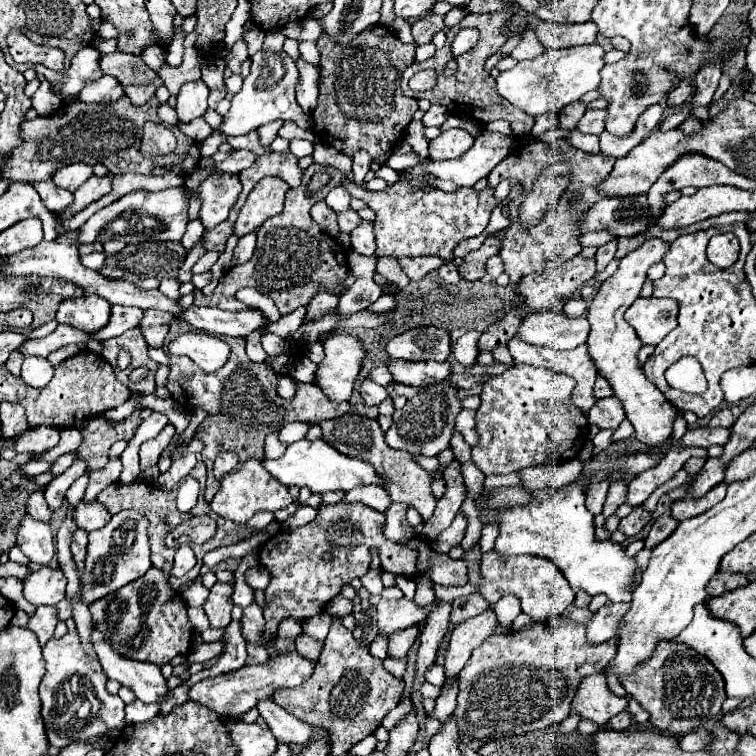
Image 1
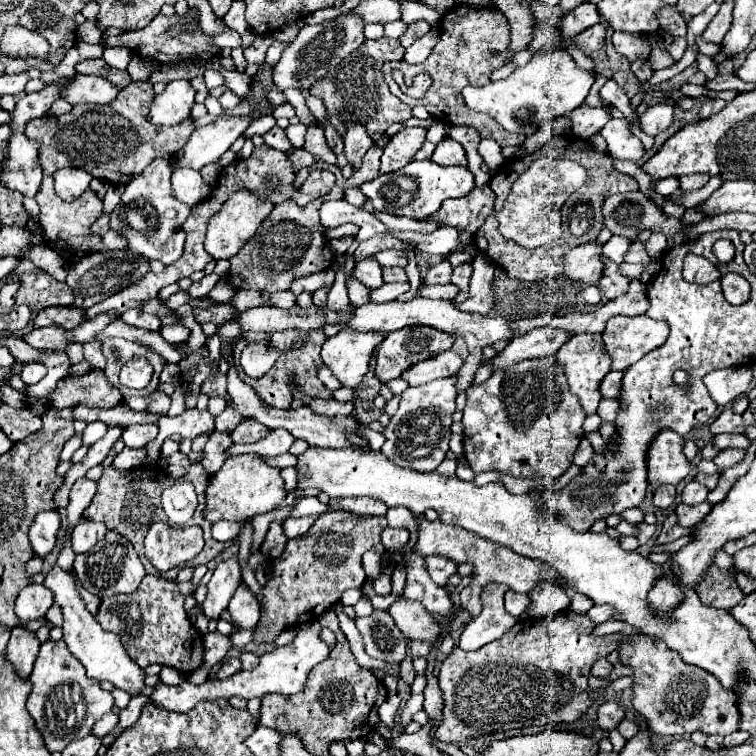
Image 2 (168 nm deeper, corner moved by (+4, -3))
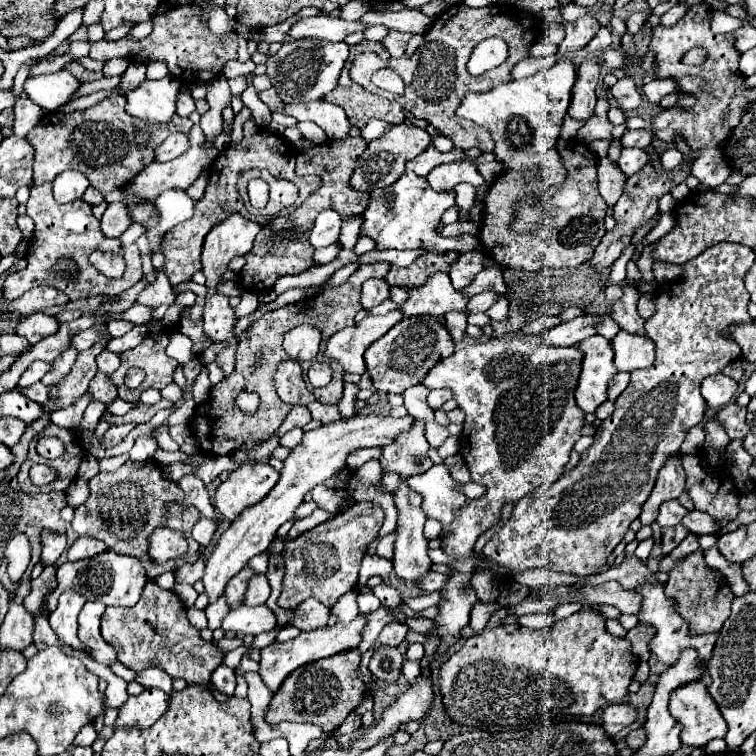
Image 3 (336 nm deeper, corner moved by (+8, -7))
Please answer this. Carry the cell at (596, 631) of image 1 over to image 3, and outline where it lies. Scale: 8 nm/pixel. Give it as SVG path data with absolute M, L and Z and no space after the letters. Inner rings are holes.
M702 681L672 691L670 713L682 725L680 739L692 747L704 747L710 739L724 737L728 727Z

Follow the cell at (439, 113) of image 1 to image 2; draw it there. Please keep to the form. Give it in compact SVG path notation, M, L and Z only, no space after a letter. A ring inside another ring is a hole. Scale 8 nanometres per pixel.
M424 127L398 131L384 147L384 153L380 159L380 173L394 173L406 167L414 159L416 149L424 145L424 141L426 141Z

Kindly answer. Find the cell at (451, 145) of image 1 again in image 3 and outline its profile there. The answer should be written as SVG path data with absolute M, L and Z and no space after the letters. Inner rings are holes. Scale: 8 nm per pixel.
M468 161L438 165L436 169L432 169L432 173L428 173L426 179L428 179L428 183L434 191L452 191L462 181L470 183L474 187L484 187L486 185L486 181L478 173L476 165L468 163Z

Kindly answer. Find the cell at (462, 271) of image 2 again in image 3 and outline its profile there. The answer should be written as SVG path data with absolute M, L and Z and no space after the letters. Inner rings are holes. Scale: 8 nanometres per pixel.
M450 311L446 315L446 325L448 325L448 329L450 329L450 333L452 333L452 337L454 337L456 343L462 341L462 337L464 337L466 317L468 317L466 311Z

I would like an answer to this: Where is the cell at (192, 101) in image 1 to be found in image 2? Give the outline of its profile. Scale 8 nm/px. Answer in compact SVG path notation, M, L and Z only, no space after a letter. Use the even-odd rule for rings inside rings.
M170 81L166 89L154 97L148 121L154 125L178 125L184 117L190 115L190 107L194 105L196 91L188 81Z

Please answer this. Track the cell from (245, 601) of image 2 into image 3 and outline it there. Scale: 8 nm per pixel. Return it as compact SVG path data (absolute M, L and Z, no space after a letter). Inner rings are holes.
M244 567L236 577L232 577L226 585L226 593L224 597L228 599L228 605L230 609L234 607L240 607L244 603L244 597L246 597L246 589L248 589L248 581L252 577L252 569L250 567Z

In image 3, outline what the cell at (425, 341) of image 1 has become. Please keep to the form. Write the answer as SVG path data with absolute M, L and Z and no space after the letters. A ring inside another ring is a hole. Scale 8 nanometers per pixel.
M430 315L406 317L402 319L392 333L380 337L380 341L372 343L372 347L364 353L366 369L372 377L372 383L382 393L402 393L404 389L418 385L420 379L432 369L440 359L452 355L454 341L450 333L434 321Z

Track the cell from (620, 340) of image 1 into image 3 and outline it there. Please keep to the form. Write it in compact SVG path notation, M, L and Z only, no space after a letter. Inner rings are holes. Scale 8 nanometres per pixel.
M676 455L676 457L670 457L658 473L656 485L640 513L642 525L654 523L660 503L666 499L676 499L682 493L682 489L684 489L684 467L680 465L680 455Z

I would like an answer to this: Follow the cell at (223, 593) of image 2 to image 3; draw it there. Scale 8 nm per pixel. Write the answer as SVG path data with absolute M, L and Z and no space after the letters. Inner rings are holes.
M354 415L352 419L340 419L336 423L322 425L320 429L308 431L302 437L302 443L296 445L290 455L284 461L284 467L280 471L280 481L274 485L274 489L264 497L264 501L244 509L236 521L232 521L230 529L220 537L216 549L206 559L206 573L202 577L206 593L210 603L214 603L218 597L224 595L228 579L232 579L244 565L254 557L266 551L276 537L276 531L282 523L294 517L294 511L304 501L304 495L312 491L312 487L330 481L336 471L342 469L346 463L346 457L350 451L358 447L384 447L392 443L400 431L406 431L412 423L412 417L376 417L376 415Z

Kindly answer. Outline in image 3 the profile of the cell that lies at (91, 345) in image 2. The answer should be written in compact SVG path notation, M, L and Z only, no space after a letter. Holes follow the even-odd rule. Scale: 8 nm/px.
M104 349L104 351L98 355L98 369L100 369L102 373L110 375L116 367L118 367L118 354Z

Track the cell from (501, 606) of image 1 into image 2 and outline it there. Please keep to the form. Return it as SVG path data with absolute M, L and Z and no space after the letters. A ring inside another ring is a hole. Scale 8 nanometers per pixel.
M508 591L508 593L504 595L504 607L508 609L508 613L510 613L510 615L520 617L520 615L530 607L530 601L528 601L528 599L530 599L530 597L528 597L528 595L524 595L524 593Z

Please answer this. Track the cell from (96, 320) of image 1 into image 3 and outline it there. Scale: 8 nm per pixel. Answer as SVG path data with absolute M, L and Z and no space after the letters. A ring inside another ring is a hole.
M34 313L16 327L16 333L26 337L30 345L36 345L38 341L42 341L44 337L56 331L58 331L58 319L52 315L44 315L44 313Z

